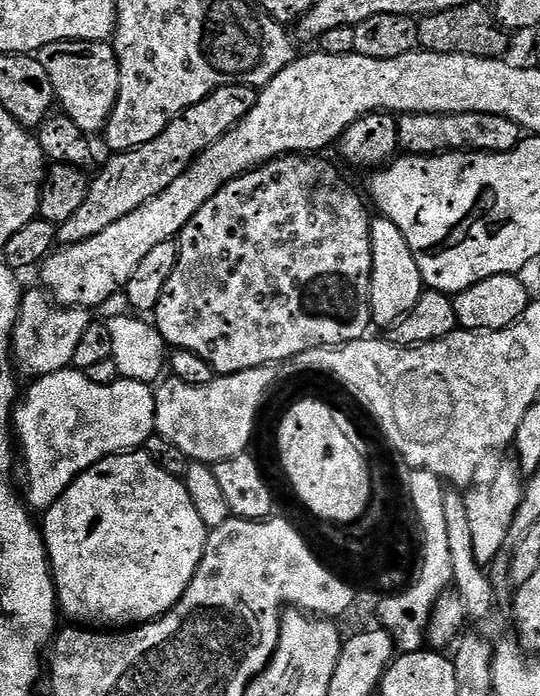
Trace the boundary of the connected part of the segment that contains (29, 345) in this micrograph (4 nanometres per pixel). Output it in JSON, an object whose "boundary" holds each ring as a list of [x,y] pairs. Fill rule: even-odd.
{"boundary":[[[25,291],[21,295],[16,325],[12,327],[10,337],[10,352],[19,371],[21,373],[23,373],[22,371],[29,372],[29,377],[32,378],[54,374],[69,367],[78,341],[94,322],[93,313],[89,309],[65,308],[53,306],[51,303],[48,305],[44,301],[45,293],[40,292]]]}

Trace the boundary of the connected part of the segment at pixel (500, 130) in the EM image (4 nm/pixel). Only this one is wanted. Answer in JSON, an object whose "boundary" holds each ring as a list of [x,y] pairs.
{"boundary":[[[404,114],[398,120],[398,144],[408,154],[439,154],[453,150],[471,150],[477,154],[508,152],[522,139],[522,129],[504,116],[490,114]]]}

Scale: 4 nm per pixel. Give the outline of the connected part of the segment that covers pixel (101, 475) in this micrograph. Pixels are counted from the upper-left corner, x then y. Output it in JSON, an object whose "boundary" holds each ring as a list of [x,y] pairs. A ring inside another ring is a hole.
{"boundary":[[[137,450],[122,452],[119,456],[107,456],[106,459],[99,460],[61,494],[58,502],[54,502],[54,506],[50,506],[48,511],[43,513],[44,545],[48,551],[48,567],[52,574],[52,581],[56,583],[56,602],[59,611],[63,615],[65,612],[72,619],[69,621],[77,625],[88,625],[96,630],[127,630],[133,626],[146,624],[149,620],[156,620],[159,616],[165,616],[180,601],[182,594],[186,594],[202,562],[202,554],[210,529],[202,522],[202,518],[198,518],[198,510],[194,510],[194,502],[190,498],[187,486],[181,477],[164,471],[159,464],[155,462],[144,464],[143,455],[145,456],[143,451]]]}

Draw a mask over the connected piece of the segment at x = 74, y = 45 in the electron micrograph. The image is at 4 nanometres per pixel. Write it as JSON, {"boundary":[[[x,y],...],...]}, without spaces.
{"boundary":[[[63,40],[50,46],[42,46],[38,58],[46,70],[56,92],[59,107],[84,132],[99,133],[108,123],[118,98],[120,69],[115,67],[116,53],[108,42],[91,40]]]}

